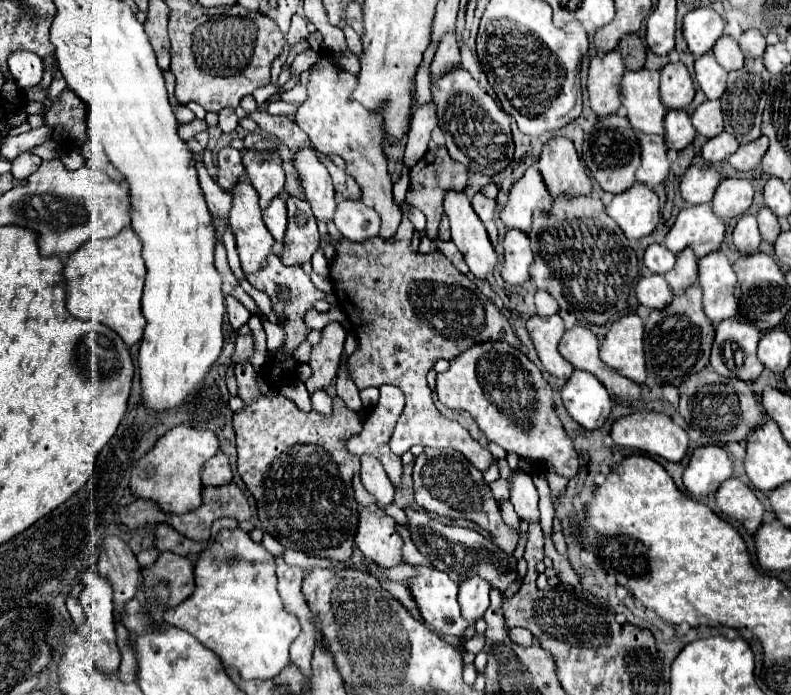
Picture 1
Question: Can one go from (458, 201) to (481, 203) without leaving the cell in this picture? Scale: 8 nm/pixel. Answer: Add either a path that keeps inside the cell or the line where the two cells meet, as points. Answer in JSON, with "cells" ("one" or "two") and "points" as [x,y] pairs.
{"cells":"two","points":[[471,200],[478,218],[486,227],[492,244],[495,245]]}

